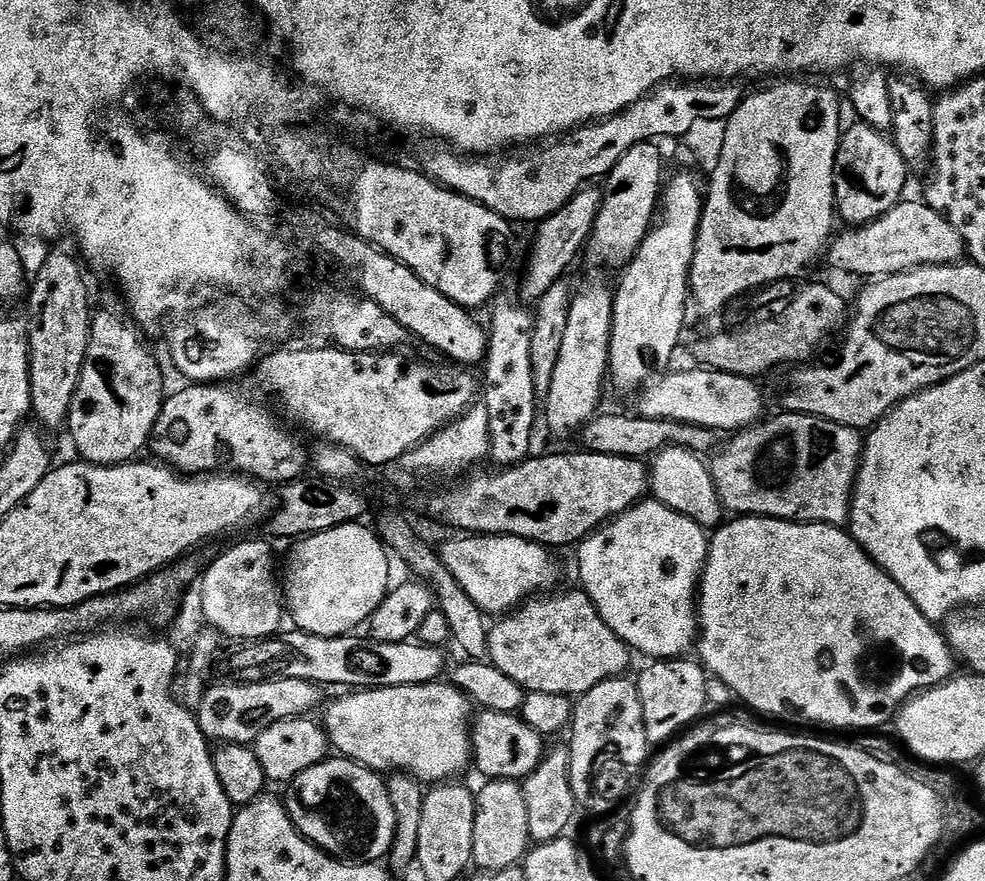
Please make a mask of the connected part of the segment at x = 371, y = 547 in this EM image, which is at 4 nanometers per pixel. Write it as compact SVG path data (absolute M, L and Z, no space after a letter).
M357 522L354 524L343 524L334 530L326 530L319 532L313 536L306 536L295 541L296 544L292 548L292 553L288 556L288 565L283 565L282 568L282 596L286 601L286 612L293 620L295 627L302 632L309 632L311 636L347 636L355 633L359 624L367 625L371 621L372 615L378 610L380 603L388 596L390 591L390 583L388 579L392 576L392 568L388 565L388 556L390 557L389 549L386 547L383 540L375 531L372 532L364 525L364 522Z

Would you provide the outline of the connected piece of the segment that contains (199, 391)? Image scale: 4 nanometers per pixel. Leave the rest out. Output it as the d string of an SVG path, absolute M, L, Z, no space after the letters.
M227 383L197 384L184 386L181 392L176 392L165 399L162 410L158 414L157 424L153 428L150 441L150 451L157 461L163 462L169 468L176 469L181 474L239 474L250 476L265 485L283 486L305 475L306 448L303 448L266 409L260 405L256 396L248 392L239 392Z

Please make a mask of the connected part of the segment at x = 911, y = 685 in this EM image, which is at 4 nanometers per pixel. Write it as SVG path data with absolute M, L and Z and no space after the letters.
M747 514L730 520L721 523L711 533L708 562L700 577L698 659L715 679L726 682L726 686L730 686L730 690L734 690L741 701L745 700L750 707L757 708L760 712L769 712L772 716L784 716L789 712L792 716L800 715L812 724L829 724L832 728L880 728L887 720L889 723L894 713L903 708L913 696L952 679L958 661L952 654L952 647L944 639L943 631L933 621L925 618L922 610L914 606L906 590L902 590L894 578L883 572L843 527Z

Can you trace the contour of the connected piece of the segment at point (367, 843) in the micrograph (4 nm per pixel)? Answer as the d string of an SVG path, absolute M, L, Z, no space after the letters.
M329 758L318 766L310 766L310 770L302 770L302 774L290 781L286 791L286 807L294 826L311 844L329 856L345 862L380 862L383 856L385 859L391 853L396 819L394 806L390 806L388 786L381 773L372 771L364 764L355 764L347 758Z

